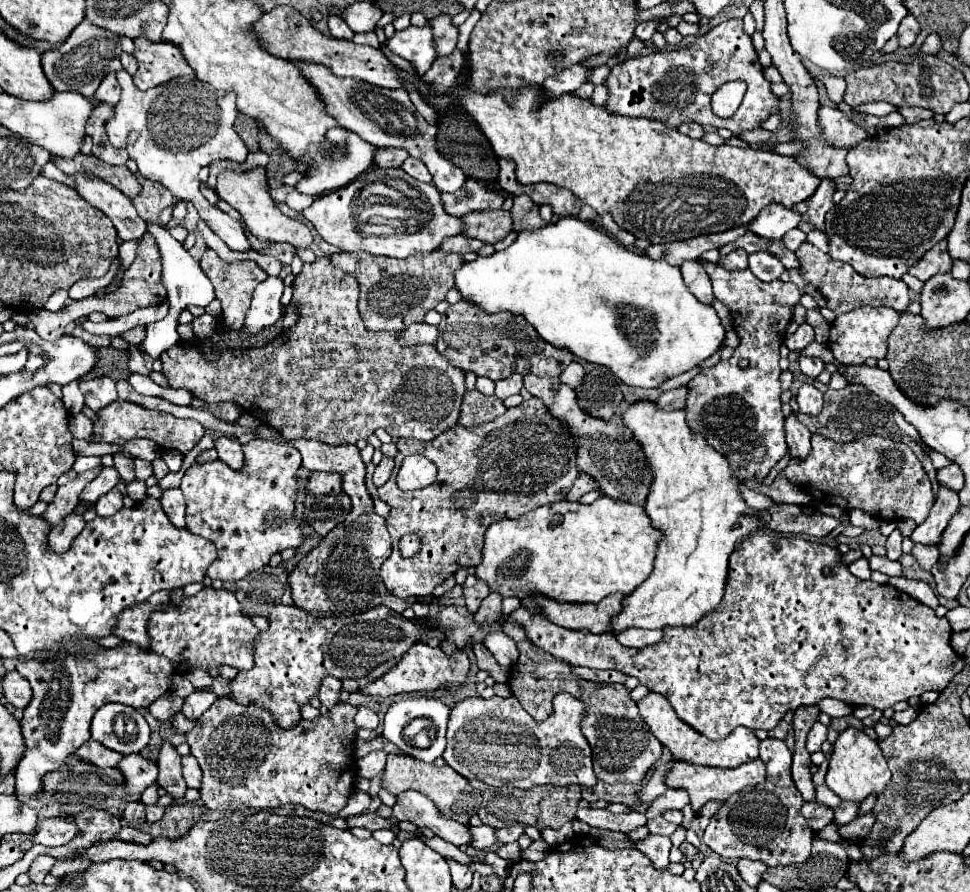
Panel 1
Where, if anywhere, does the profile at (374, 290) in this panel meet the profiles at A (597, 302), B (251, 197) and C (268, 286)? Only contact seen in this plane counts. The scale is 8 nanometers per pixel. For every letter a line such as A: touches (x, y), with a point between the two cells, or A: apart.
A: touches (455, 273)
B: apart
C: apart

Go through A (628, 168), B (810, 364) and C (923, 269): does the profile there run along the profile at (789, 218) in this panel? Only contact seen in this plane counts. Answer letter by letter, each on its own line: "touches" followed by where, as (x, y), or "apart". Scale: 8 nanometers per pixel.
A: touches (767, 205)
B: apart
C: apart

